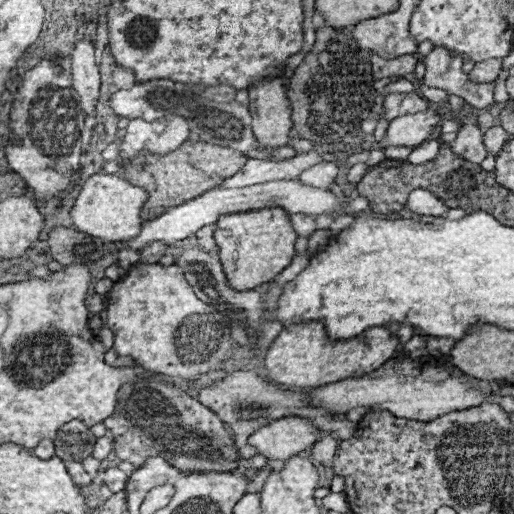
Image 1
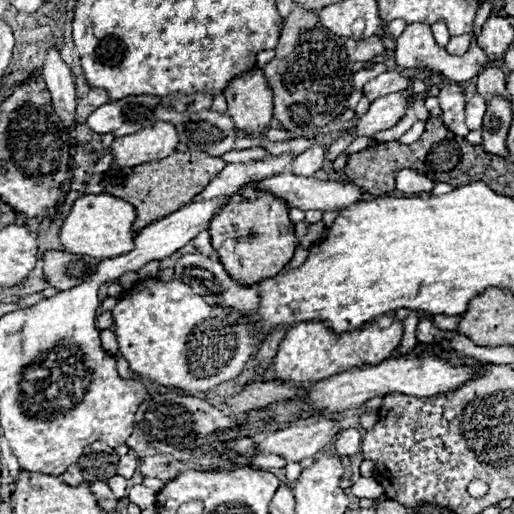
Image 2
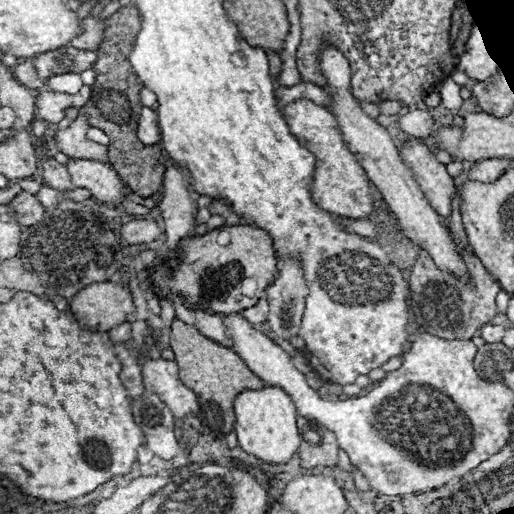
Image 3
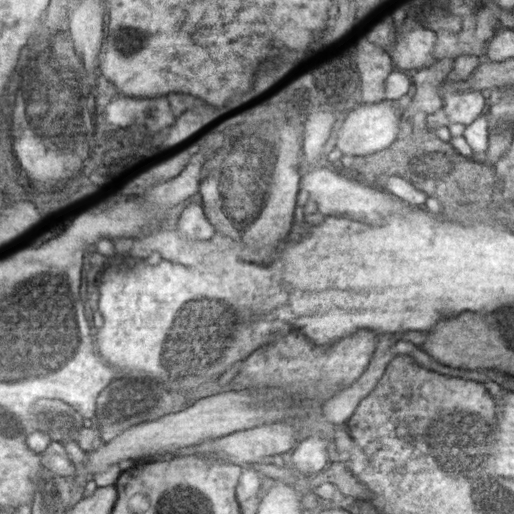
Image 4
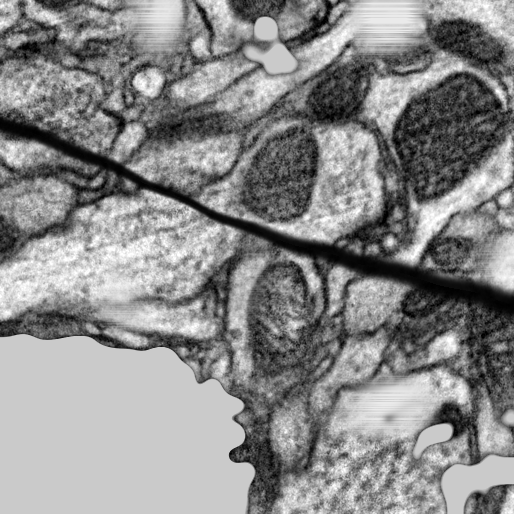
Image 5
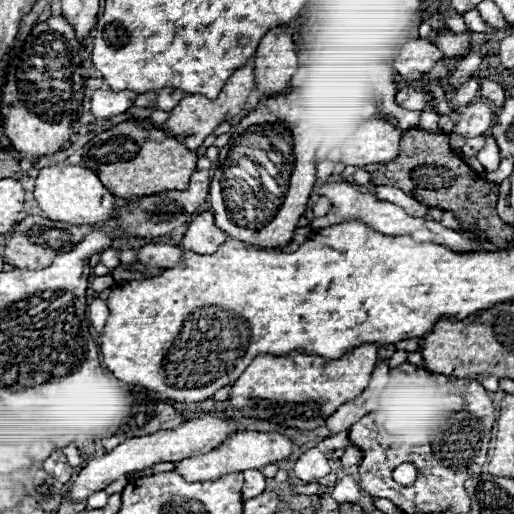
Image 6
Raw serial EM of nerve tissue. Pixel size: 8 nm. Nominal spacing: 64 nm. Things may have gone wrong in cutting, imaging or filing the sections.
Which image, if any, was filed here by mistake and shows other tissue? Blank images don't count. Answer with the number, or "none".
none

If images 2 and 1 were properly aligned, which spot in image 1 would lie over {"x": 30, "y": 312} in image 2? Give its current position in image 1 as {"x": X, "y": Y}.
{"x": 25, "y": 282}

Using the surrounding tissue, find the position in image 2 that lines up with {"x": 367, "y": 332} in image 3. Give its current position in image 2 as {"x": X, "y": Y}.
{"x": 157, "y": 345}

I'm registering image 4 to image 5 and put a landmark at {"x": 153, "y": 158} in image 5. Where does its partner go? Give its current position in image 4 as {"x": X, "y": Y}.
{"x": 323, "y": 381}

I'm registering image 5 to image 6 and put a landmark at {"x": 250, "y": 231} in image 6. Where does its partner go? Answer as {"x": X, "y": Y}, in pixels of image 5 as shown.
{"x": 274, "y": 266}

